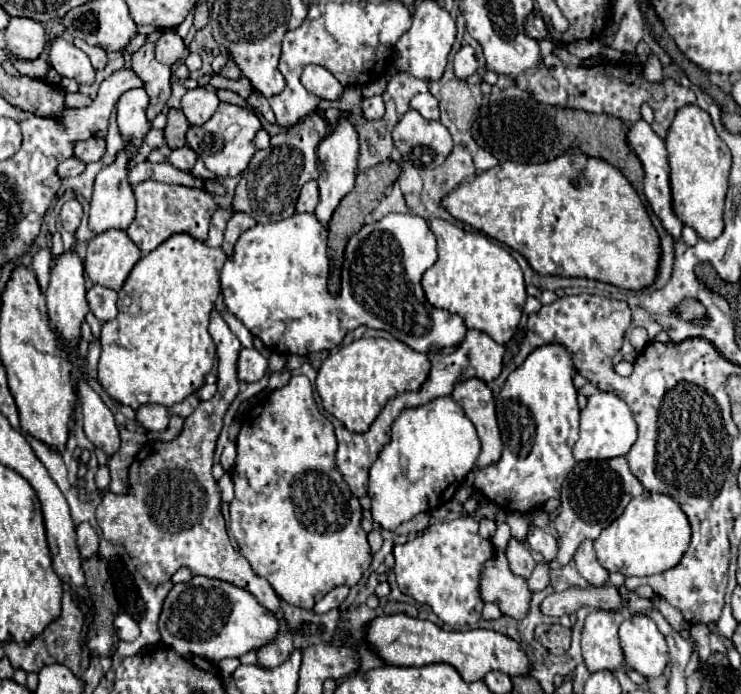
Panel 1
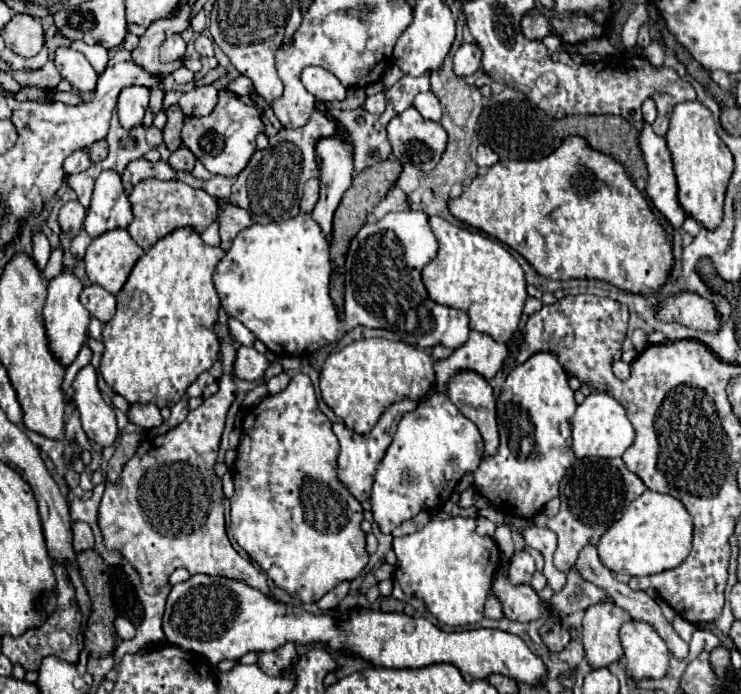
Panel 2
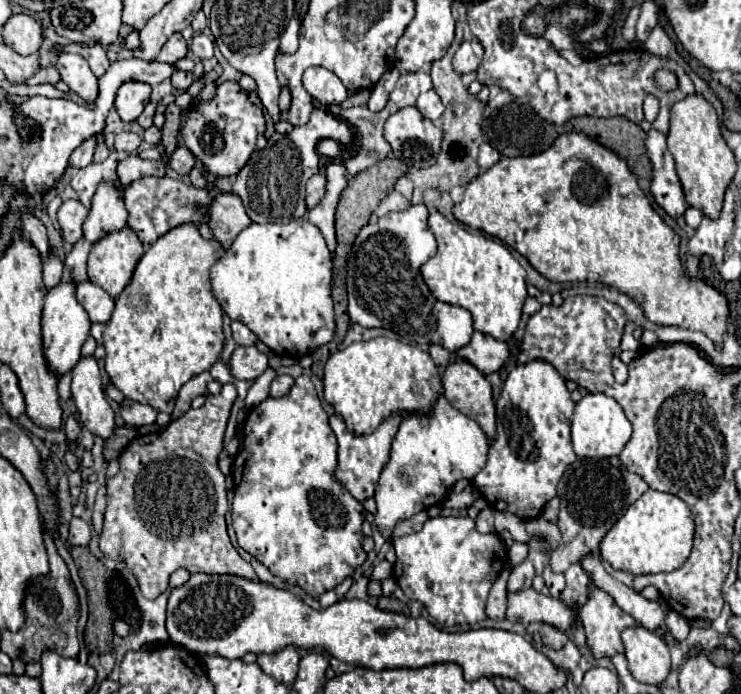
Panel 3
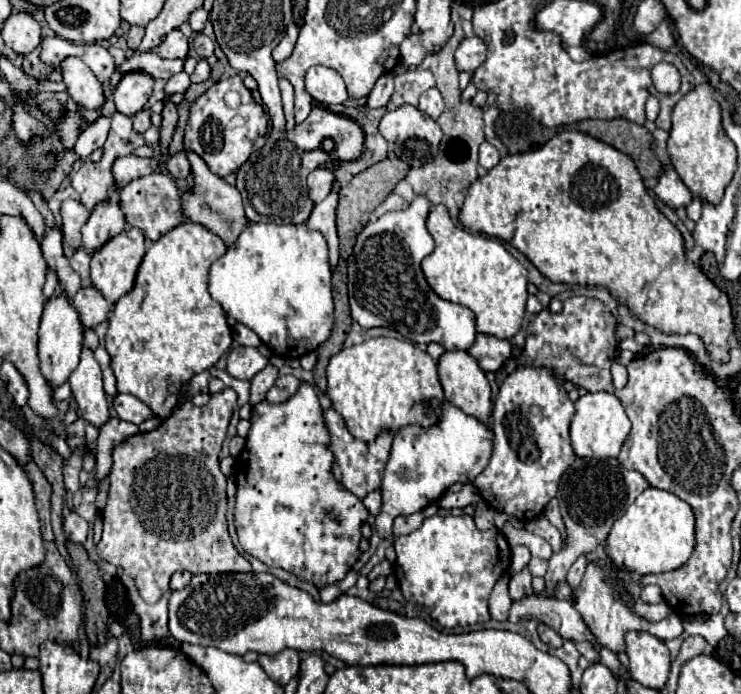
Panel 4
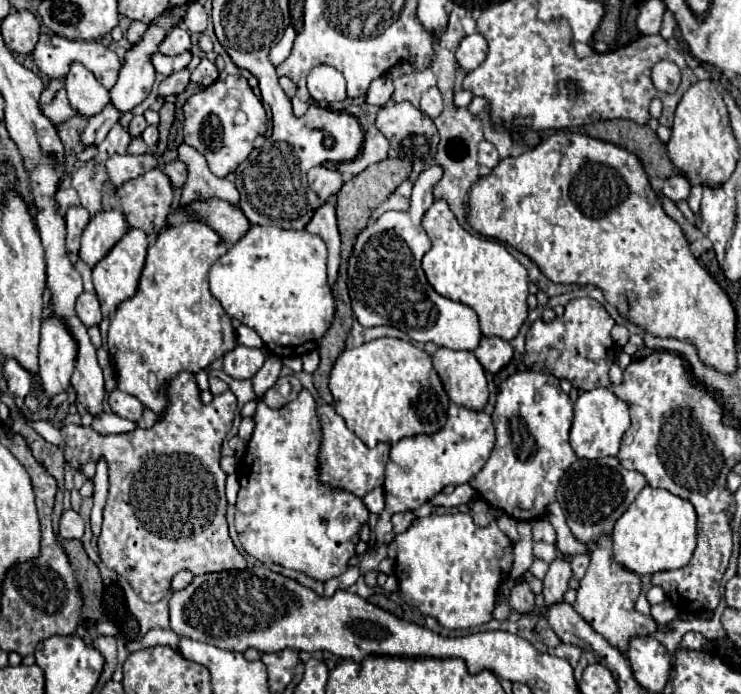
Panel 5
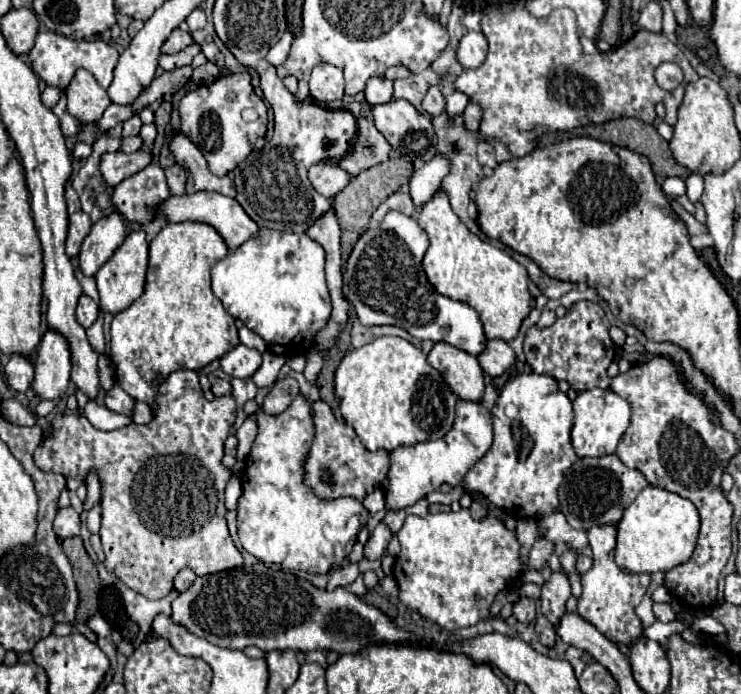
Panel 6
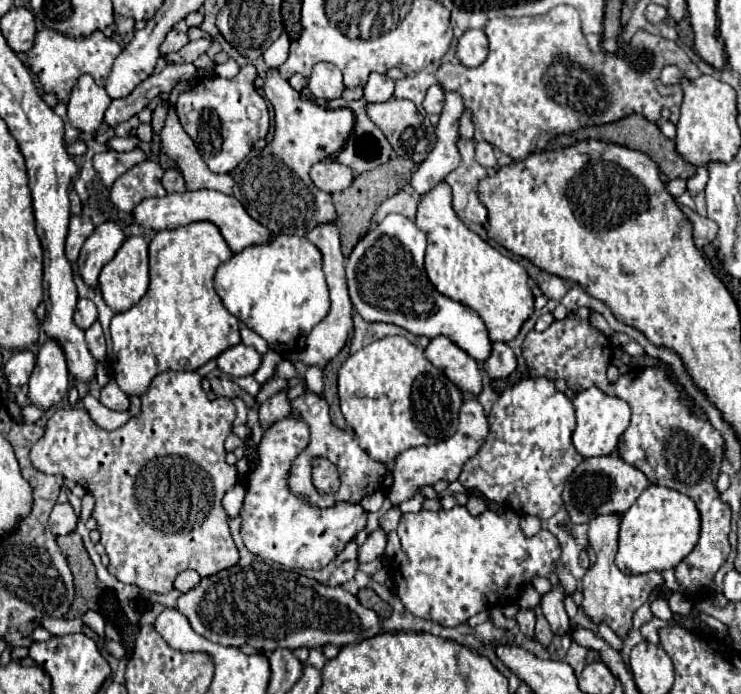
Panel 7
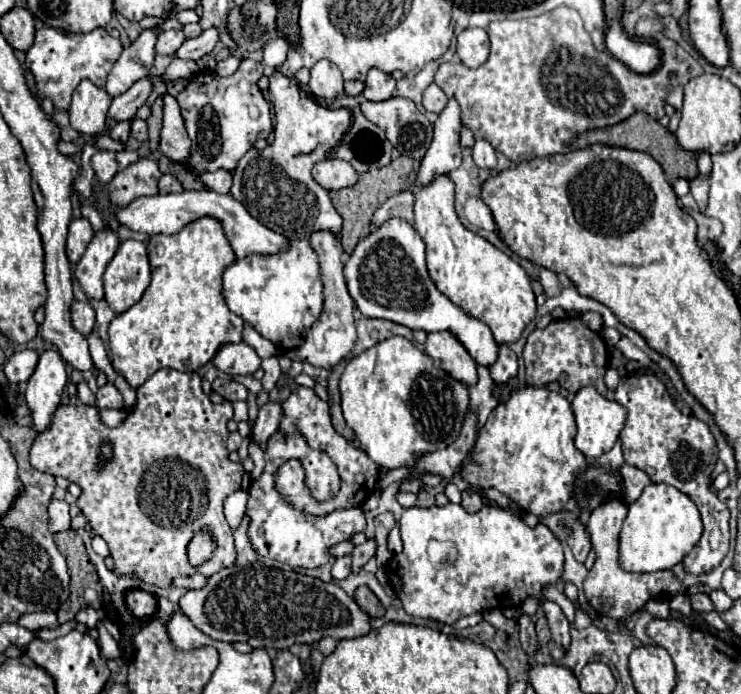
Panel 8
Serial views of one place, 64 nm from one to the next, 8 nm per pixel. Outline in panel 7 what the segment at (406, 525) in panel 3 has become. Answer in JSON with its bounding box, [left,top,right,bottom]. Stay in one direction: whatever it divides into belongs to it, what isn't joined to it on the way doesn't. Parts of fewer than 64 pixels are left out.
[380,508,402,532]

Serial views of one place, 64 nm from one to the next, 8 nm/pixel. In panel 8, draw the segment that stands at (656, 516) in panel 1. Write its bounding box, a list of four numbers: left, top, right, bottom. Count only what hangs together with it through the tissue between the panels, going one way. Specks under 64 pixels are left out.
[620,484,702,572]

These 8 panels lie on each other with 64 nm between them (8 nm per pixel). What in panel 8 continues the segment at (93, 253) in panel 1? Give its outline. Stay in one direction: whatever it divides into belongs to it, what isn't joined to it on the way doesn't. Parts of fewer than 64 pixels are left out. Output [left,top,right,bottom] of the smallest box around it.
[104,242,150,314]

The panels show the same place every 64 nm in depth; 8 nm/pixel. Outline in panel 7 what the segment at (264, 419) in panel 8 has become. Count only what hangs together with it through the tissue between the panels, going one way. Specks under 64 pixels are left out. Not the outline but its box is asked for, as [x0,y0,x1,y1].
[260,392,290,430]

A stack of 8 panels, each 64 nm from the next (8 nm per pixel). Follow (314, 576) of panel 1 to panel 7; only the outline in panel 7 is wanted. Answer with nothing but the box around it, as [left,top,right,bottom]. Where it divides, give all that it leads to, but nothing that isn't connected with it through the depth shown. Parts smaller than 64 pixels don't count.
[240,414,366,570]

